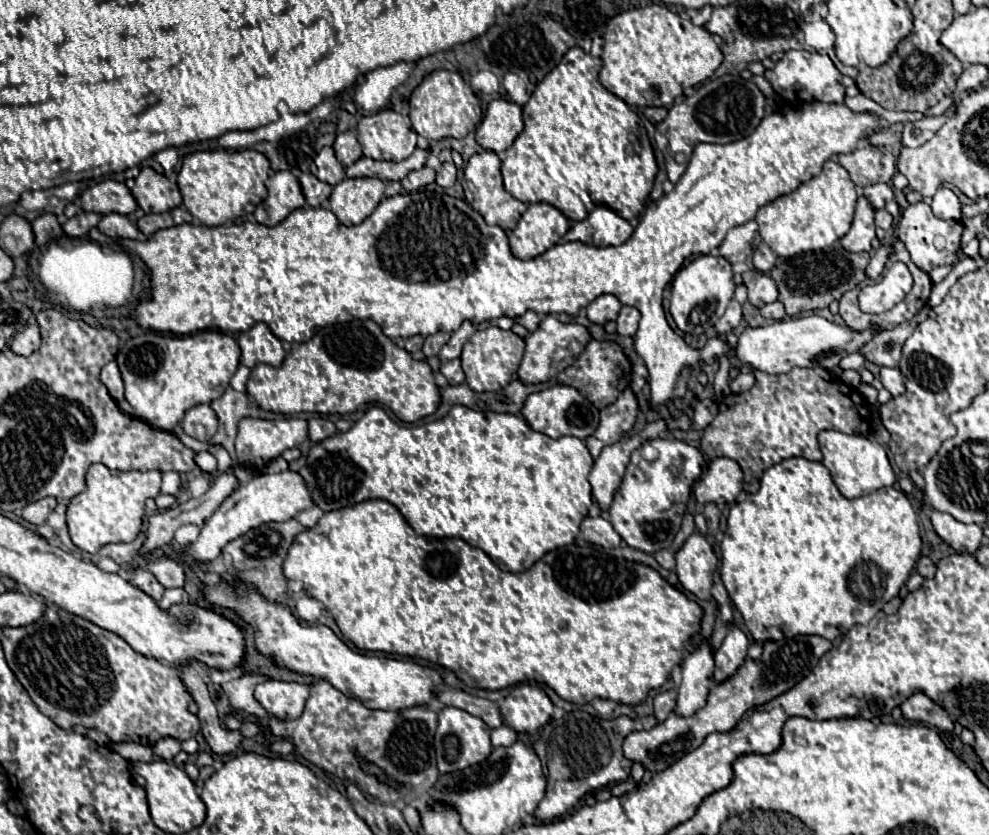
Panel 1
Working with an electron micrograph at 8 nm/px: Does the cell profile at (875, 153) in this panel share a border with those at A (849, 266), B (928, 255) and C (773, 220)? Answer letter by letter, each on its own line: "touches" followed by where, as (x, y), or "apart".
A: apart
B: apart
C: touches (848, 175)

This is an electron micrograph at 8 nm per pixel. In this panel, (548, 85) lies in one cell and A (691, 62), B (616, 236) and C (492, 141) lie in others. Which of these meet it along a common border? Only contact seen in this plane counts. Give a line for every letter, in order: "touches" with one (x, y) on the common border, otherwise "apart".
A: touches (611, 91)
B: touches (606, 207)
C: touches (520, 132)

